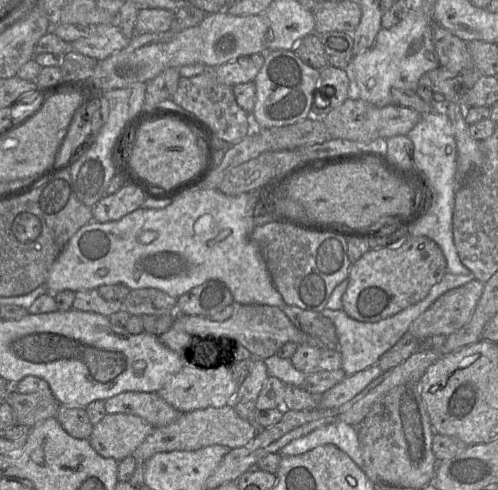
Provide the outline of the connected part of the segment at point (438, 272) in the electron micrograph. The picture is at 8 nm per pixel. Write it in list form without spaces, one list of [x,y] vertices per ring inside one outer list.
[[[409,232],[394,247],[370,249],[351,265],[342,309],[353,319],[377,322],[424,299],[431,287],[447,273],[442,249],[432,239]]]

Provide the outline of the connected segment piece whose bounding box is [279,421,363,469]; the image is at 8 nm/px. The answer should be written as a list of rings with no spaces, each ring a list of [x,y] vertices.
[[[343,421],[314,429],[306,435],[292,440],[283,446],[279,452],[282,456],[294,456],[324,444],[337,446],[363,469],[358,427]]]

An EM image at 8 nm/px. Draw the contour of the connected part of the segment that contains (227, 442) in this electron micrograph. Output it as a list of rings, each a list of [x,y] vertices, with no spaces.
[[[230,403],[223,407],[208,407],[183,413],[175,422],[155,428],[135,450],[133,456],[138,461],[145,462],[159,452],[197,450],[215,444],[230,449],[238,448],[249,443],[256,434],[256,426],[240,417]]]

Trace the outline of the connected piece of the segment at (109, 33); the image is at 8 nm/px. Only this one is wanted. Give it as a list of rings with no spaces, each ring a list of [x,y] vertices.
[[[100,24],[89,36],[69,42],[70,51],[104,60],[113,53],[122,50],[130,42],[117,25]]]

